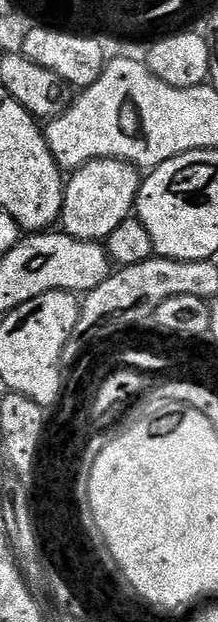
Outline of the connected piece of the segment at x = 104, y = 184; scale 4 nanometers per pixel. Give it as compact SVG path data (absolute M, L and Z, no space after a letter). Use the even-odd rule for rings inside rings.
M111 158L92 159L73 171L65 185L60 217L63 233L75 239L105 241L122 220L131 217L141 181L137 167Z

